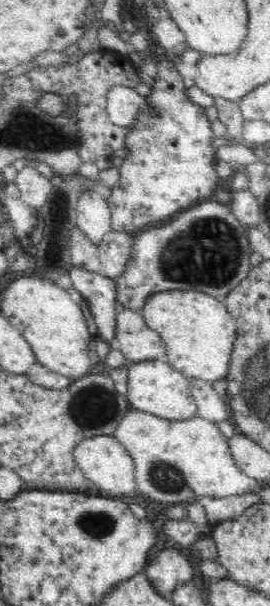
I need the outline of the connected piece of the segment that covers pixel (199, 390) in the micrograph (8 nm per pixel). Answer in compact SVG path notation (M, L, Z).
M193 379L193 381L189 381L189 385L191 385L191 395L198 407L199 416L210 422L231 422L227 401L221 399L221 395L211 387L211 383Z

